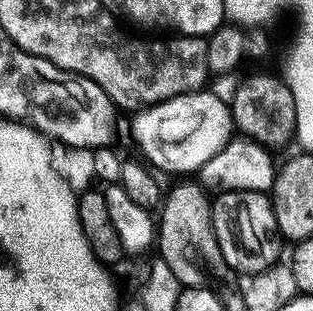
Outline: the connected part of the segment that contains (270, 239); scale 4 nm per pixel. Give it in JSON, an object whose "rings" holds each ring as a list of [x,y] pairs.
{"rings":[[[226,190],[212,199],[213,227],[223,260],[241,276],[258,274],[274,265],[281,254],[283,239],[277,233],[273,203],[268,193]]]}

